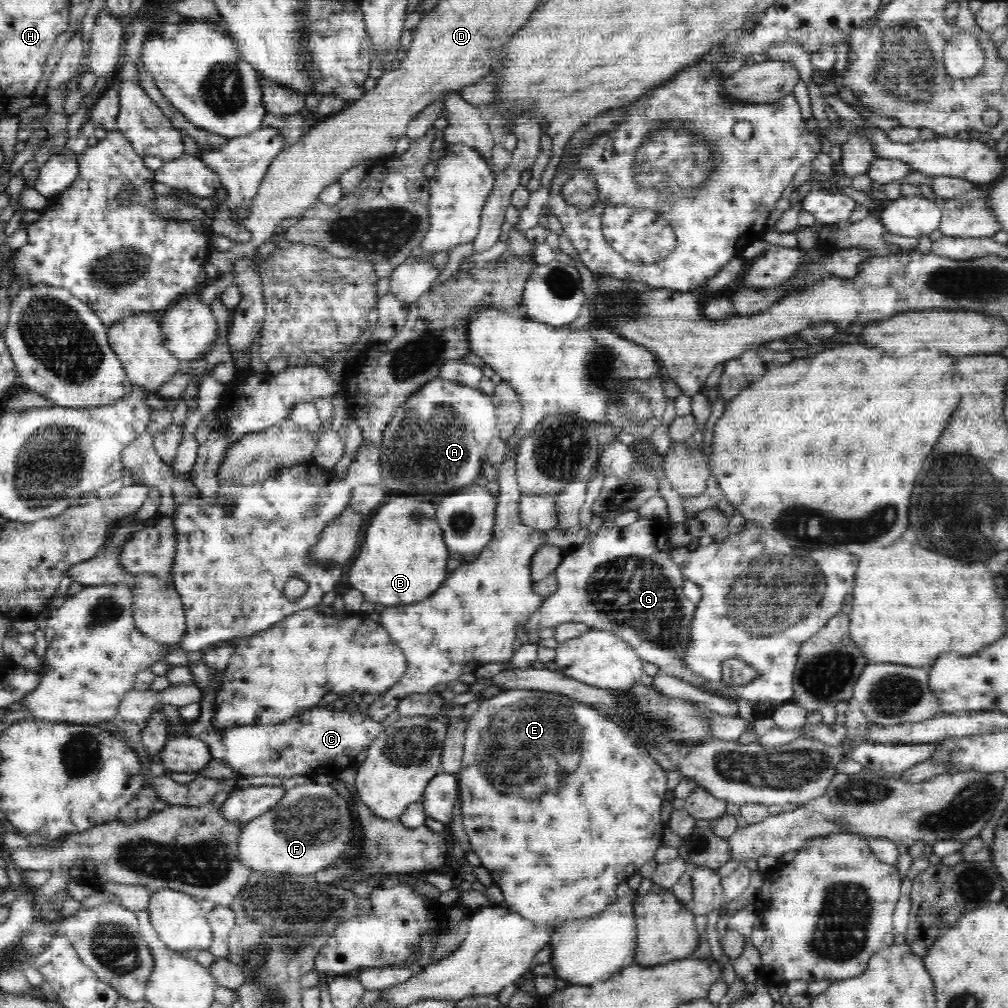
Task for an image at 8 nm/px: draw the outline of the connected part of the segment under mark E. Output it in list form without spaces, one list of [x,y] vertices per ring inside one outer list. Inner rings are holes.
[[[501,690],[491,698],[483,698],[476,712],[469,718],[465,732],[462,770],[458,772],[463,825],[471,850],[479,856],[481,865],[490,873],[493,884],[502,890],[503,902],[508,909],[518,911],[530,921],[550,923],[551,929],[555,931],[568,920],[584,920],[604,912],[608,904],[612,904],[617,898],[618,882],[627,881],[646,862],[655,858],[655,852],[663,844],[663,830],[666,827],[660,819],[660,809],[667,791],[667,772],[642,745],[630,739],[626,731],[599,709],[566,695],[542,690]]]

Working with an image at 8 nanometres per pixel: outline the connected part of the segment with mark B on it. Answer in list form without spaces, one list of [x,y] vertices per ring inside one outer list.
[[[390,495],[378,508],[376,516],[366,528],[364,544],[360,546],[360,552],[348,572],[348,582],[356,590],[364,592],[366,600],[380,602],[384,606],[411,605],[426,600],[426,596],[430,597],[432,592],[436,592],[443,585],[450,573],[446,568],[450,553],[443,539],[443,531],[436,521],[435,506],[436,502],[431,500],[418,500],[409,495]]]

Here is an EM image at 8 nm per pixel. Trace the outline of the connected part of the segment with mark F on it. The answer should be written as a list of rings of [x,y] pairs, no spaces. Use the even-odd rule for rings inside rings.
[[[316,778],[311,783],[297,785],[287,790],[278,805],[244,824],[238,838],[238,858],[253,871],[271,870],[277,873],[313,875],[318,870],[334,864],[338,858],[346,854],[346,844],[350,842],[352,826],[354,816],[346,800],[342,800],[336,794],[336,790],[330,787],[328,780]]]

